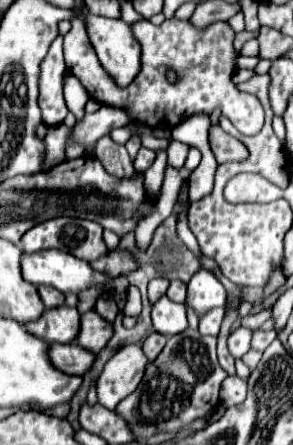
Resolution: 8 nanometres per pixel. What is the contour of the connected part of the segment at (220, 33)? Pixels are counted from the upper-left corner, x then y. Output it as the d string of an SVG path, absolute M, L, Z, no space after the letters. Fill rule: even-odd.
M175 18L165 20L161 26L155 26L149 20L133 24L133 34L143 48L143 68L127 88L115 86L115 82L111 82L111 76L103 70L103 66L99 66L81 20L71 20L71 24L73 28L65 34L63 42L67 70L77 76L89 96L99 100L101 104L127 106L135 120L151 128L175 128L191 114L213 112L217 106L244 135L255 136L263 128L263 106L259 106L259 100L253 94L235 90L235 84L231 82L231 76L235 74L237 54L233 50L235 32L227 22L215 22L203 30L195 28L189 20ZM167 66L175 68L175 72L179 74L181 80L177 84L167 82Z

